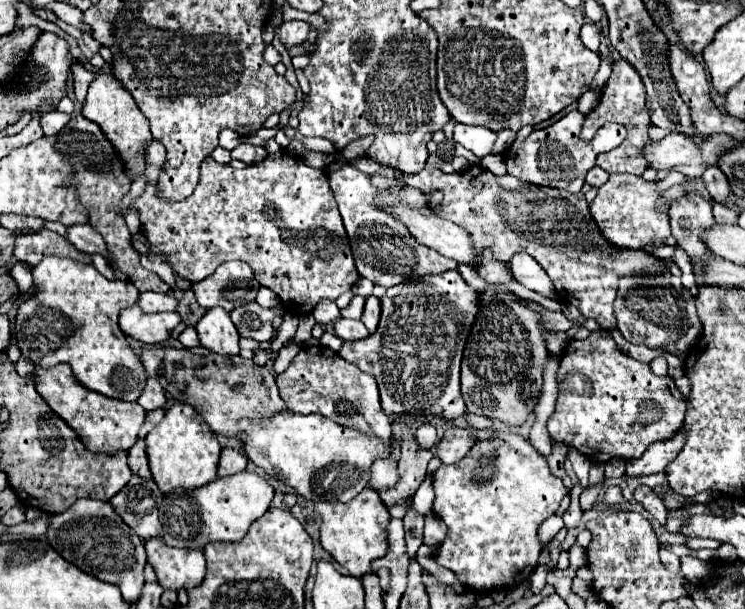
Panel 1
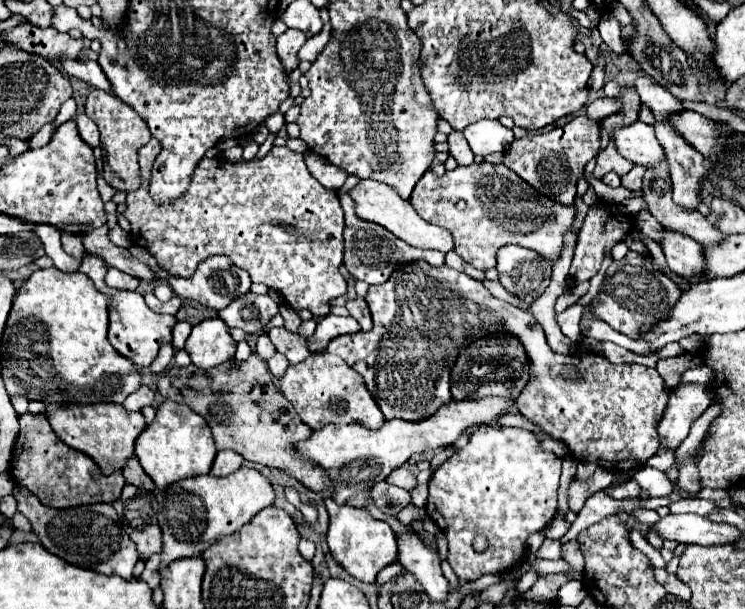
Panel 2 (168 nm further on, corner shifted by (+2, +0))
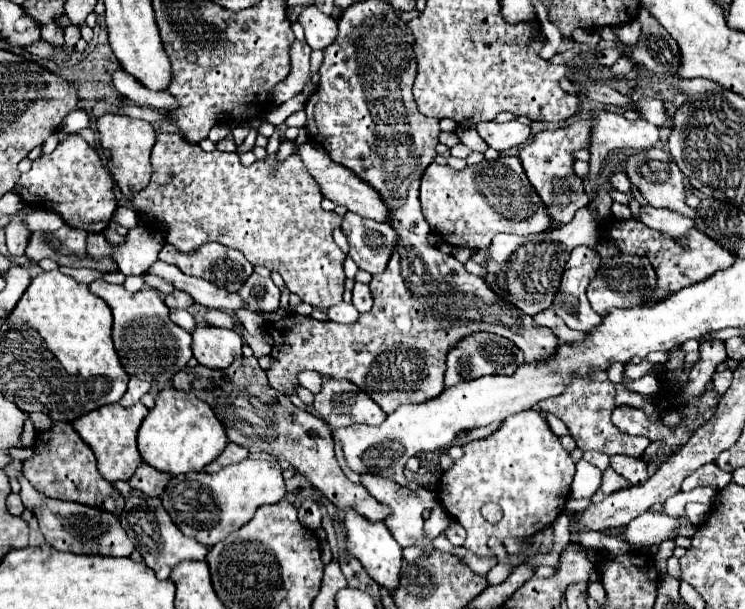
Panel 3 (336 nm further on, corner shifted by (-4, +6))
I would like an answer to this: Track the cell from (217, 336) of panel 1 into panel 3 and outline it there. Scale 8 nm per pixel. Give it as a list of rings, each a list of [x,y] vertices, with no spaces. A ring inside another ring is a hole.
[[[214,325],[196,327],[192,333],[192,353],[198,363],[210,369],[226,369],[242,355],[242,337],[232,329]]]

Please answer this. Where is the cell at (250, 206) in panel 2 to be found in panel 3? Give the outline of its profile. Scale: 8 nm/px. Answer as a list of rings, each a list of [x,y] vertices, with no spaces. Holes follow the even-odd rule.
[[[158,133],[150,161],[154,169],[152,179],[146,189],[134,193],[132,205],[140,215],[146,215],[156,229],[164,231],[166,243],[174,245],[182,253],[196,253],[200,245],[216,241],[242,251],[252,265],[278,271],[288,289],[314,309],[328,311],[332,305],[342,301],[346,281],[342,263],[346,255],[332,239],[332,231],[340,227],[342,217],[320,207],[322,193],[318,183],[310,177],[310,173],[306,173],[306,165],[302,165],[302,159],[296,153],[284,161],[278,159],[278,153],[266,155],[250,167],[244,167],[238,153],[206,153],[198,145],[184,141],[178,133]]]

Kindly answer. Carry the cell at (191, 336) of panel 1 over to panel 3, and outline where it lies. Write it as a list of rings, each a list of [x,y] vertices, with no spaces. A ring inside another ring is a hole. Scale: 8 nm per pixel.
[[[184,309],[184,311],[170,311],[170,319],[176,323],[176,325],[180,325],[182,329],[186,329],[186,331],[192,331],[194,327],[196,327],[196,321],[194,321],[194,317]]]

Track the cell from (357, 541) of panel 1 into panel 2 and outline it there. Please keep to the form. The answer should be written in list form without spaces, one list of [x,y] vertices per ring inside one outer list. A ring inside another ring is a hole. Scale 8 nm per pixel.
[[[324,499],[326,509],[330,513],[330,527],[328,527],[328,547],[332,557],[358,581],[376,583],[376,575],[390,563],[396,561],[398,545],[396,535],[388,523],[374,519],[364,507],[350,507],[338,505],[334,499]]]

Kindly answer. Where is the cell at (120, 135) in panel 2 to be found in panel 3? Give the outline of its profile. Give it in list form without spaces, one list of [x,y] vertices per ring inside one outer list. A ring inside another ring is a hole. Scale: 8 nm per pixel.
[[[104,113],[104,115],[100,115],[96,119],[96,127],[98,127],[98,133],[100,133],[100,145],[104,149],[104,155],[108,157],[112,177],[118,183],[118,187],[124,191],[124,195],[128,195],[128,199],[130,199],[132,193],[142,191],[150,181],[150,173],[152,173],[150,151],[152,151],[152,147],[156,143],[156,131],[154,131],[152,123],[142,121],[142,119],[134,119],[134,117],[128,117],[128,115],[120,115],[120,113]]]

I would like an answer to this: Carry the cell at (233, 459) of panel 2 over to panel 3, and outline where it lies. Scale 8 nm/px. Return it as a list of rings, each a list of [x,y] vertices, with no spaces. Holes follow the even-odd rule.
[[[228,443],[226,449],[204,469],[206,473],[216,473],[220,471],[222,467],[228,467],[228,465],[234,465],[234,463],[240,463],[242,459],[248,457],[248,451],[240,445],[234,445],[234,443]]]

